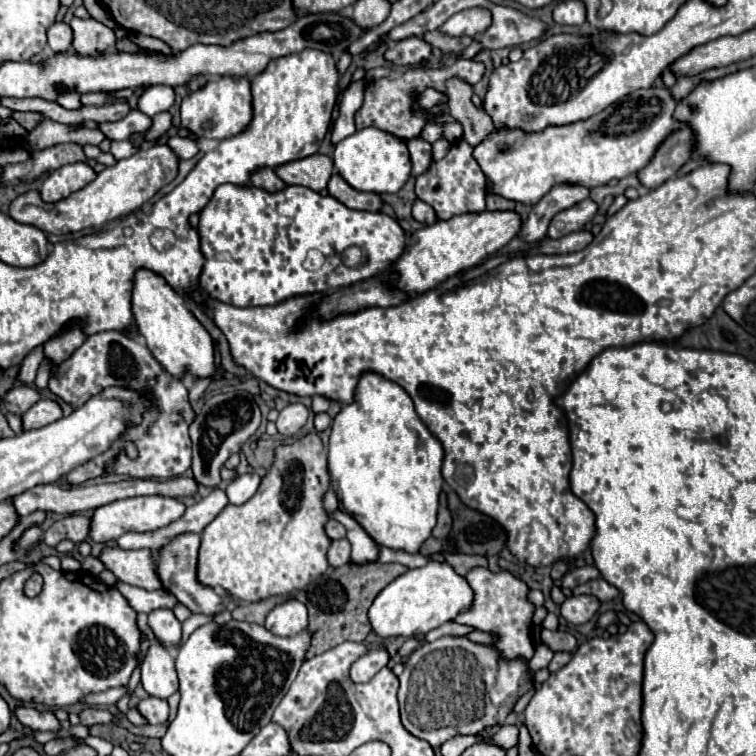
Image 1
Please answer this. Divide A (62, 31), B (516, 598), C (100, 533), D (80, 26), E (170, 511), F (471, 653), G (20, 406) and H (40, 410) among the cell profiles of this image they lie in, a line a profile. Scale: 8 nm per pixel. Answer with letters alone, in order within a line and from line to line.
A
B
C E
D
F
G
H

